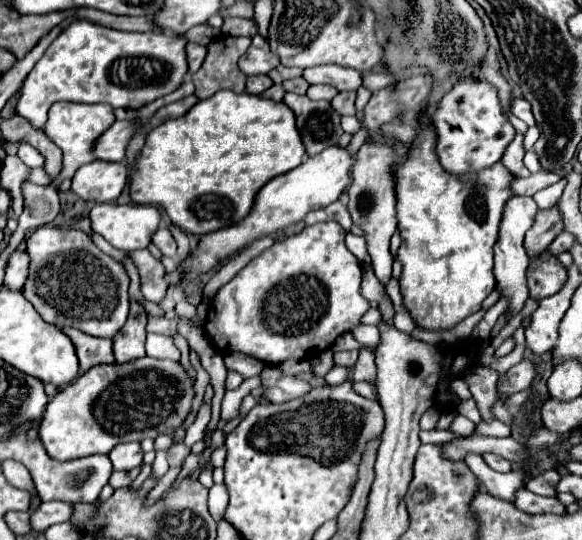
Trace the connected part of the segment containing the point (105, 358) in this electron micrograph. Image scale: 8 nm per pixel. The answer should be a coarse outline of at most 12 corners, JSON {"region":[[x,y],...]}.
{"region":[[61,327],[73,339],[81,373],[115,363],[111,339]]}

